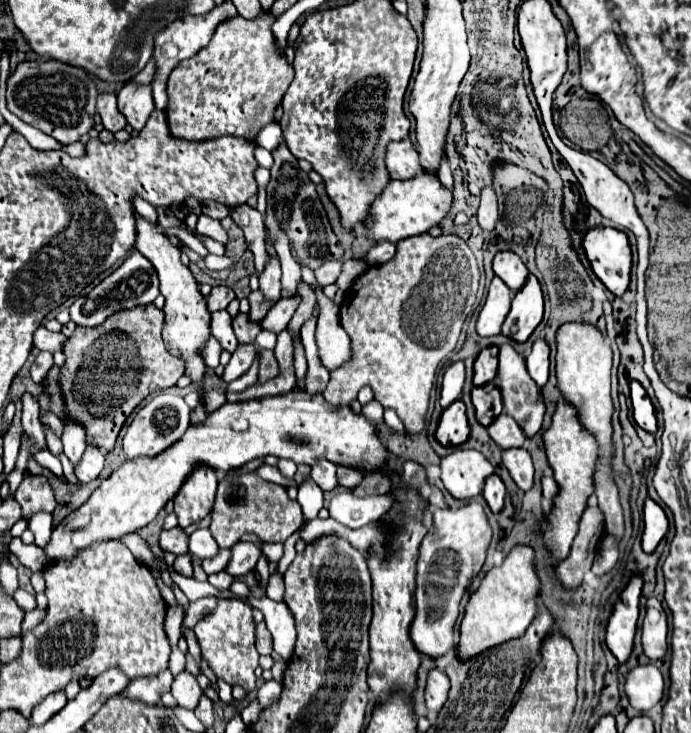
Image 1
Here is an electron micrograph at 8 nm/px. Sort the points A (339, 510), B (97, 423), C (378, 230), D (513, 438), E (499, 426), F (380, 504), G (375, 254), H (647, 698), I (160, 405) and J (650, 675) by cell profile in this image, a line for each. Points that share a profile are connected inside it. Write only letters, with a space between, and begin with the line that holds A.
A F
B
C
D E
G
H J
I

